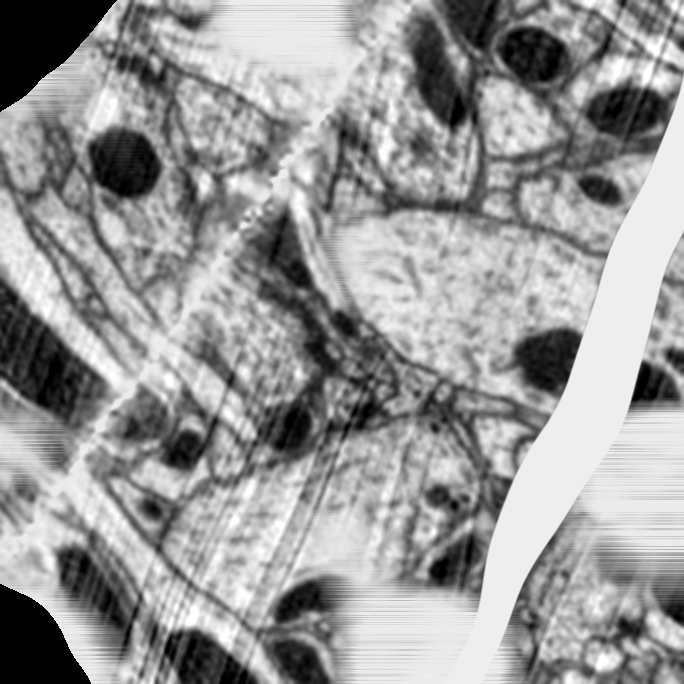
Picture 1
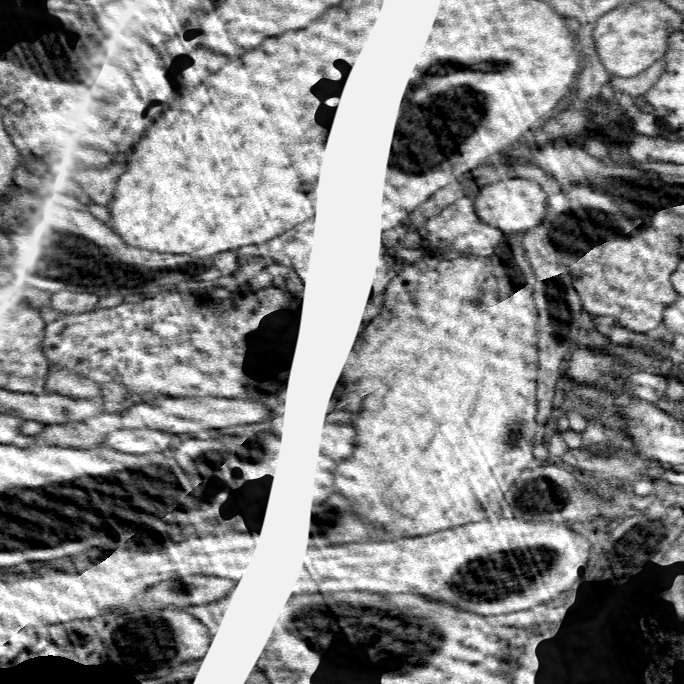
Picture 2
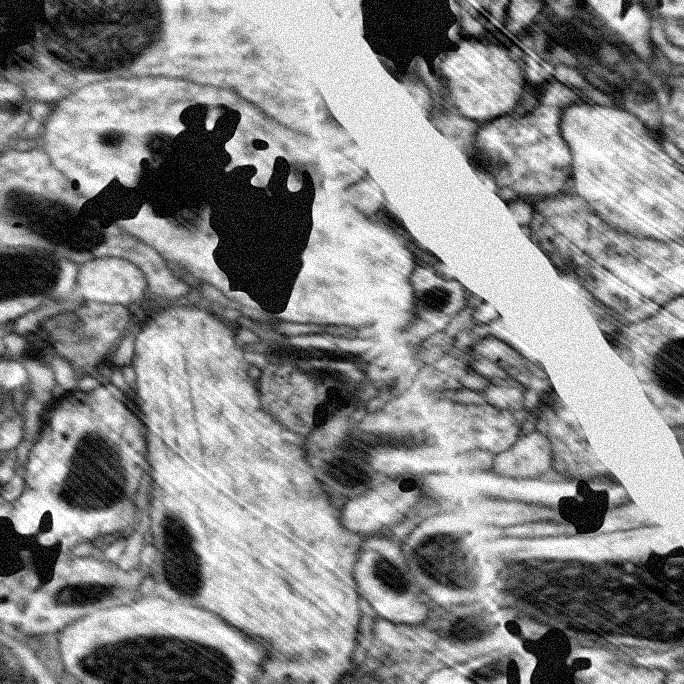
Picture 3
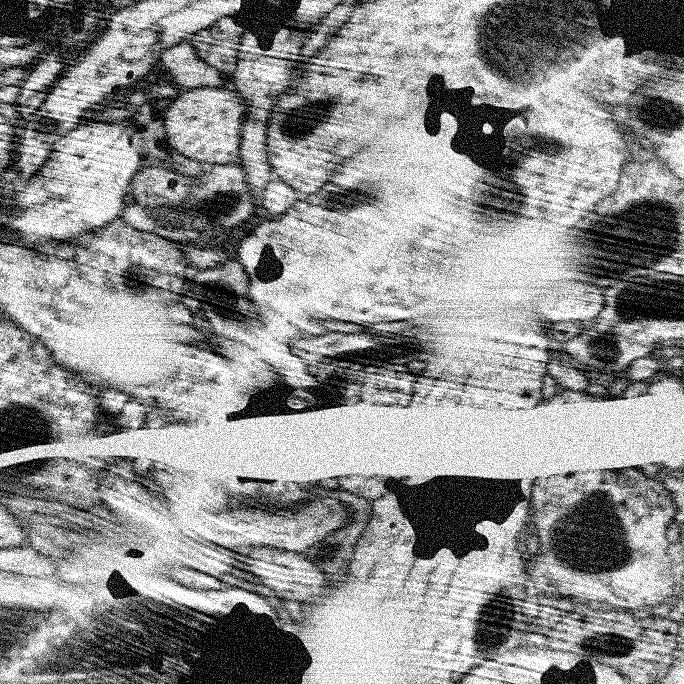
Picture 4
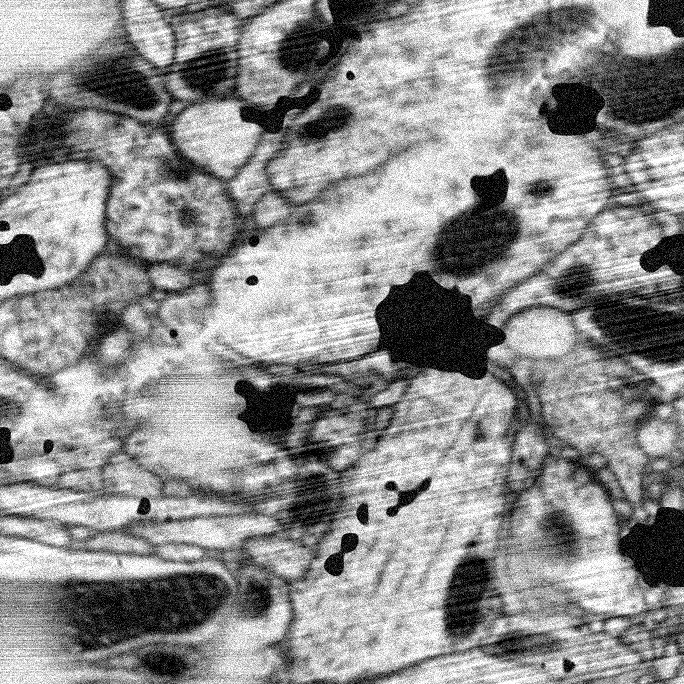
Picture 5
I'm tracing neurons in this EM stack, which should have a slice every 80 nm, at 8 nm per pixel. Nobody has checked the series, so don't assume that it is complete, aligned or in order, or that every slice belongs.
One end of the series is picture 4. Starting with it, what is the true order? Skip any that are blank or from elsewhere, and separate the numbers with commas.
4, 3, 5, 1, 2

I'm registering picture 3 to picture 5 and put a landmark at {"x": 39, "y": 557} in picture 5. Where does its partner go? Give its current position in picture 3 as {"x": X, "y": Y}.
{"x": 610, "y": 544}

